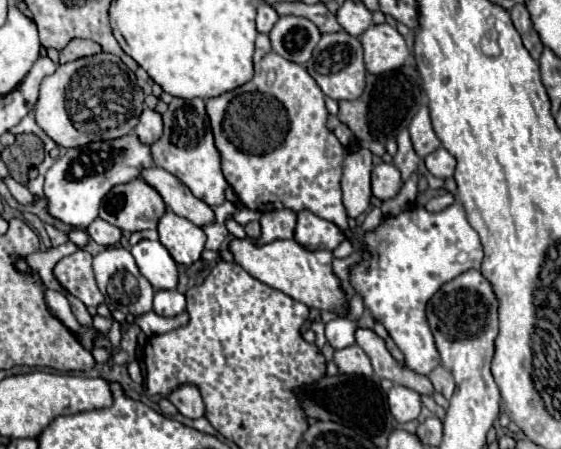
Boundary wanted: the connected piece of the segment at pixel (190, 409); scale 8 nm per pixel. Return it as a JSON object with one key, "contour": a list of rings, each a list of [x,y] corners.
{"contour":[[[179,386],[177,390],[173,390],[169,396],[167,396],[175,406],[177,410],[187,416],[187,418],[201,418],[205,414],[205,406],[203,406],[203,400],[201,400],[201,394],[195,386]]]}

